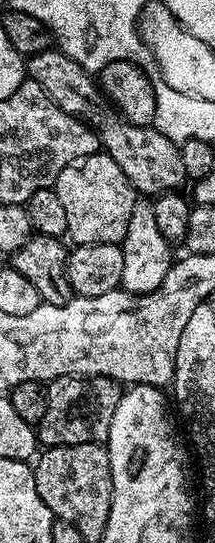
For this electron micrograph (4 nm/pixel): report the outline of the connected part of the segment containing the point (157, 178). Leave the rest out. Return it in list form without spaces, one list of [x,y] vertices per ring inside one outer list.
[[[57,49],[41,51],[26,59],[26,73],[29,79],[36,81],[36,85],[40,85],[40,89],[44,89],[44,93],[48,93],[58,108],[64,109],[64,113],[86,120],[92,125],[104,118],[104,124],[98,128],[101,148],[120,166],[135,192],[144,193],[146,195],[143,196],[146,197],[157,197],[167,191],[179,190],[180,185],[185,184],[187,178],[184,165],[181,164],[179,146],[152,125],[132,125],[126,120],[117,119],[113,110],[106,112],[106,99],[95,78],[91,72],[76,65],[72,57]]]

